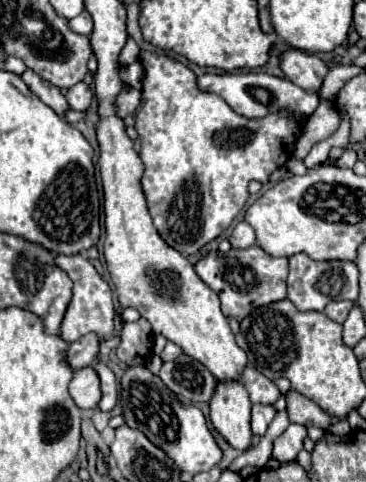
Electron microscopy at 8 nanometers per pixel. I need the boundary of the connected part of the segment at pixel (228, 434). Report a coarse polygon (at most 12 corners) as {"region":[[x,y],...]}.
{"region":[[241,381],[219,383],[211,423],[237,449],[251,447],[251,401]]}

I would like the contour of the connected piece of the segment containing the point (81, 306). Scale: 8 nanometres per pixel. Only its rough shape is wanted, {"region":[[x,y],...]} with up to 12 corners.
{"region":[[83,255],[55,257],[73,281],[61,321],[69,343],[113,335],[107,281]]}

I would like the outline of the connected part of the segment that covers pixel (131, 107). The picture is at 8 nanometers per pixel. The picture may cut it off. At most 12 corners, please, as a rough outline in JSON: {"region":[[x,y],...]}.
{"region":[[125,87],[115,97],[115,111],[121,119],[141,103],[141,93]]}

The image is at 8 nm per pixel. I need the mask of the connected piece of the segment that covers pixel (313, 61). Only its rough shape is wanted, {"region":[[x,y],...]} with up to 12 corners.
{"region":[[291,49],[281,71],[303,91],[319,95],[329,67]]}

